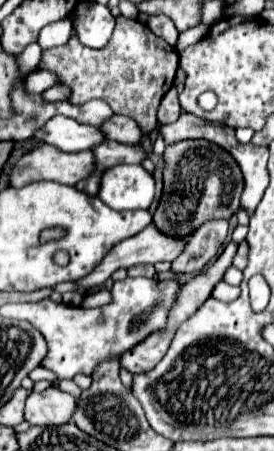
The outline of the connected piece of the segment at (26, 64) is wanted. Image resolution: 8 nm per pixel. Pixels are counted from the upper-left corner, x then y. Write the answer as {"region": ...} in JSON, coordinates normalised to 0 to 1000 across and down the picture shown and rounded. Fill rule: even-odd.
{"region":[[[109,98],[73,124],[58,124],[66,160],[88,164],[88,169],[131,160],[131,155],[139,155],[139,142],[146,142],[146,129],[153,129],[153,106],[146,106],[146,98]]]}

